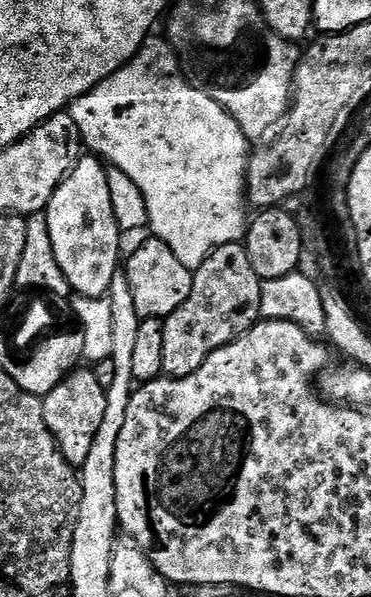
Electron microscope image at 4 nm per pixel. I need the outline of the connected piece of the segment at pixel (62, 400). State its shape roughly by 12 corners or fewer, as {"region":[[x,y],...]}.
{"region":[[75,369],[42,399],[75,469],[104,421],[106,387]]}

